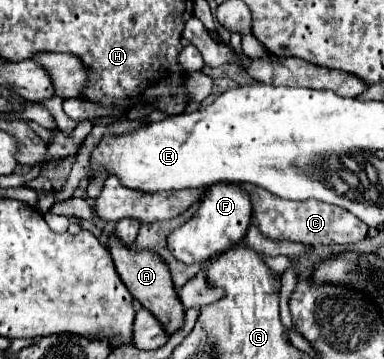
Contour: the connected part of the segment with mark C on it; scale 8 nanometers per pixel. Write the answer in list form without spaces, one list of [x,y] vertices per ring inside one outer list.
[[[242,184],[242,188],[250,192],[254,208],[254,224],[270,240],[292,240],[302,244],[356,244],[366,238],[368,232],[366,224],[358,216],[340,206],[332,206],[320,200],[302,200],[302,202],[284,200],[252,184]]]

